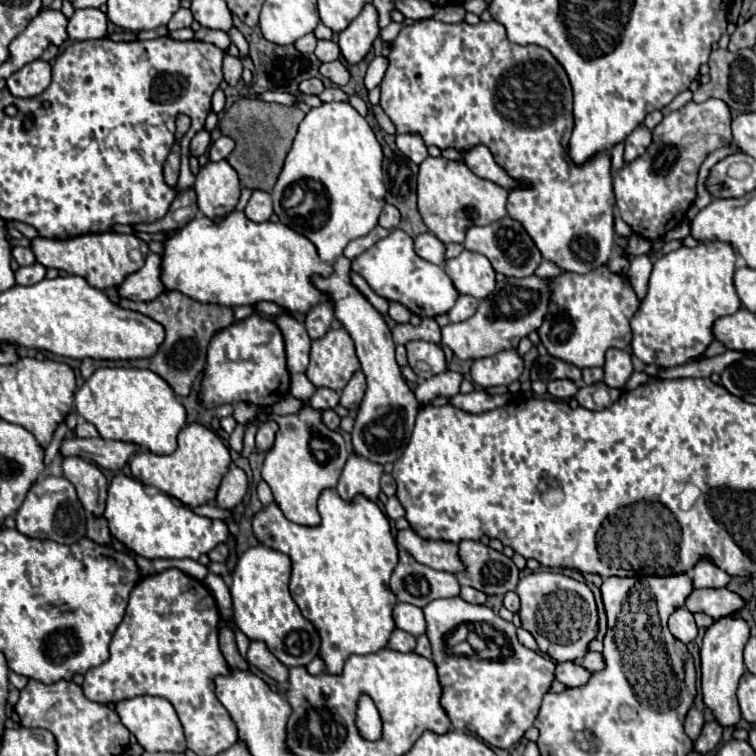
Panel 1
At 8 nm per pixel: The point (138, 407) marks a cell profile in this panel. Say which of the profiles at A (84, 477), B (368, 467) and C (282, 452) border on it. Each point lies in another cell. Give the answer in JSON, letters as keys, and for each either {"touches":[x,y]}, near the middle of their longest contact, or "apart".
{"A":"apart","B":"apart","C":"apart"}

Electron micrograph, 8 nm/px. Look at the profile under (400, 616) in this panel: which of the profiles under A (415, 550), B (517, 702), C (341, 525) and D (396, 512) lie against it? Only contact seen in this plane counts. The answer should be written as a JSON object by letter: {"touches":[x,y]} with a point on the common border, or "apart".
{"A":"apart","B":{"touches":[425,620]},"C":{"touches":[392,614]},"D":"apart"}

